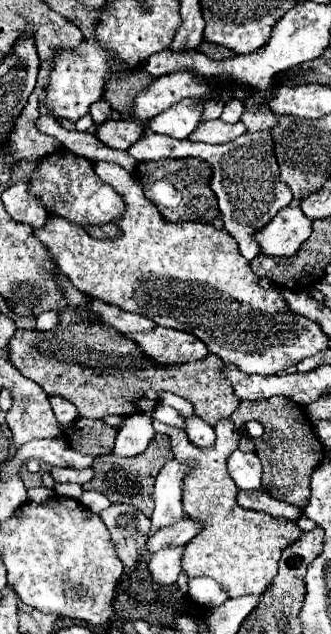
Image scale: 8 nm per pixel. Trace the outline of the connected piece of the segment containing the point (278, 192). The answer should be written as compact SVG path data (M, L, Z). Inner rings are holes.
M145 133L135 145L129 147L129 155L137 161L151 161L151 159L181 159L185 157L199 157L213 167L211 189L217 195L221 219L225 223L227 233L237 241L239 253L251 261L259 255L259 245L249 243L253 235L265 227L279 209L287 207L293 199L291 191L279 179L279 165L273 155L273 139L265 133L249 133L241 135L223 145L207 145L207 143L193 143L187 139L173 139L167 135Z

